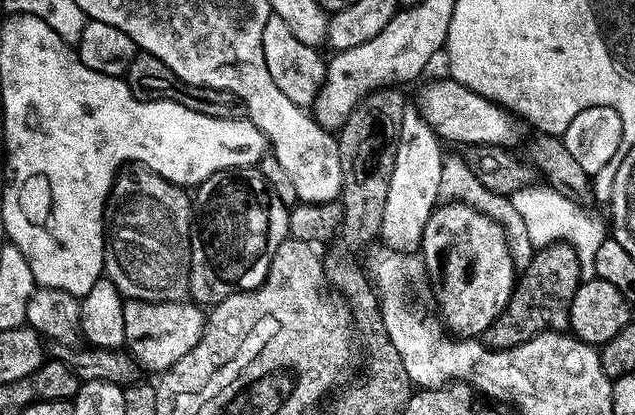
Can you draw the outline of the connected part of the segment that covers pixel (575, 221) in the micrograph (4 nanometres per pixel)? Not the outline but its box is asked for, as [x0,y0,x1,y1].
[510,185,605,281]

